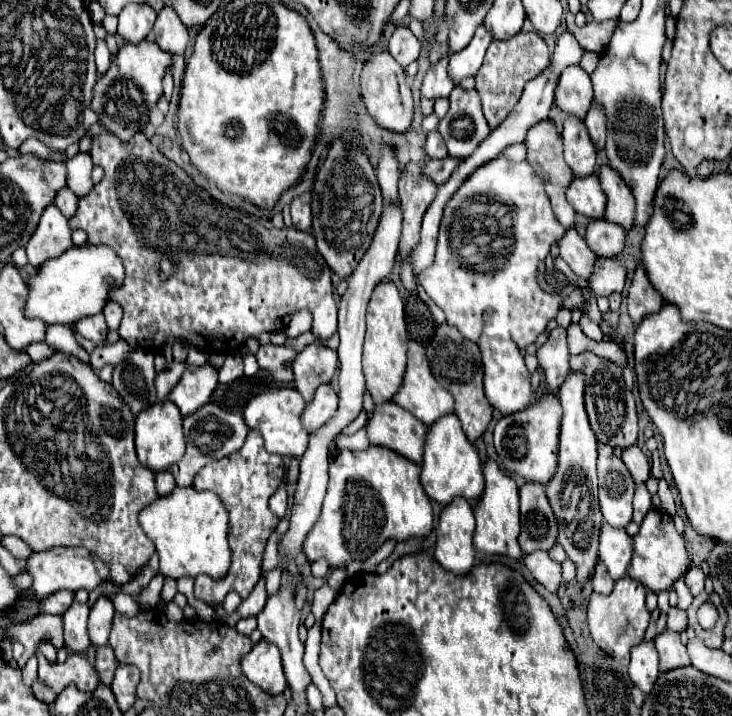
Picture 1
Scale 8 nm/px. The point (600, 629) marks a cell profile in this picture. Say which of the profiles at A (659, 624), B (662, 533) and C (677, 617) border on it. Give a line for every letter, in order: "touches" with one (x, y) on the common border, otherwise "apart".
A: touches (647, 626)
B: touches (637, 581)
C: apart

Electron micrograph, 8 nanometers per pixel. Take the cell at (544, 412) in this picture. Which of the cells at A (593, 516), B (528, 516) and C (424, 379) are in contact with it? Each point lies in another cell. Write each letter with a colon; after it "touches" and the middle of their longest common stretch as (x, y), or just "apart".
A: touches (558, 438)
B: touches (535, 482)
C: apart

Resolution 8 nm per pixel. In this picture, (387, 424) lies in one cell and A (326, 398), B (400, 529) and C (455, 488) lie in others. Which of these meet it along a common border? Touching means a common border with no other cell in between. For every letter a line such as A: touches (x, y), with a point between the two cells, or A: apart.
A: apart
B: touches (396, 453)
C: touches (424, 446)

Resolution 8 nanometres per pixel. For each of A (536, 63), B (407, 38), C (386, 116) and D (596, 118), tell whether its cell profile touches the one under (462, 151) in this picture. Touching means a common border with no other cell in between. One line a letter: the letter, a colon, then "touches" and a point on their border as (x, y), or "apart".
A: touches (482, 109)
B: apart
C: apart
D: apart

